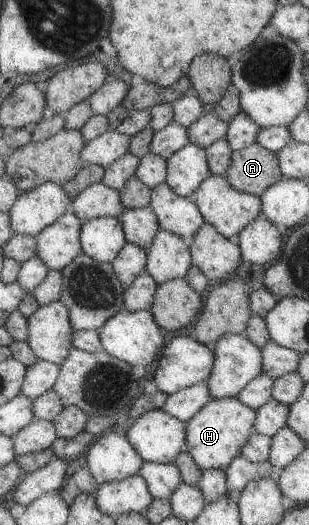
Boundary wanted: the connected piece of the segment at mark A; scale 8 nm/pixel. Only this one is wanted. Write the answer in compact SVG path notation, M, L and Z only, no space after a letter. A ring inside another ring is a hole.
M252 142L245 148L232 151L230 164L223 175L231 188L255 196L260 196L266 188L275 184L282 177L277 166L275 153L266 151L256 142Z

